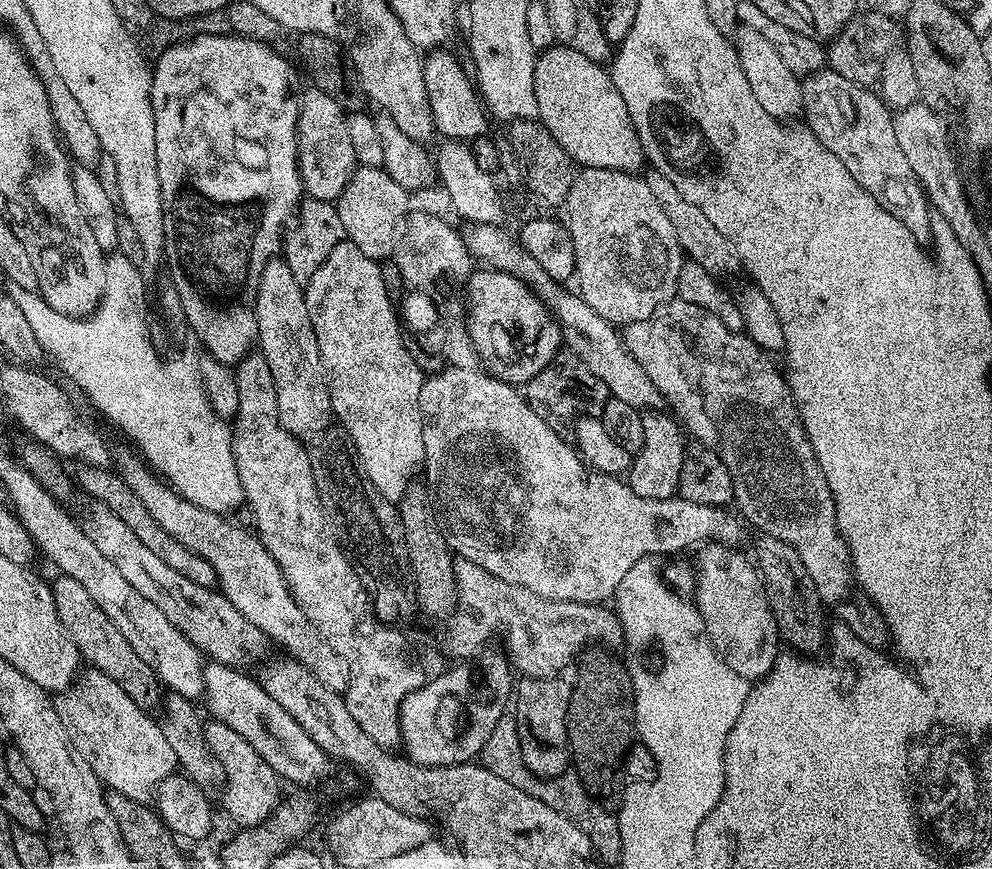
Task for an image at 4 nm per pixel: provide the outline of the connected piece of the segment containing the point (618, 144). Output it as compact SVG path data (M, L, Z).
M553 46L543 49L536 57L536 69L534 70L534 98L538 98L538 110L536 111L537 117L542 118L542 123L545 130L552 135L554 142L558 142L558 146L562 146L562 150L566 150L566 154L577 165L584 168L605 168L606 170L618 170L619 172L631 172L633 174L639 173L640 167L645 167L646 157L638 134L632 125L632 115L626 110L626 102L622 102L622 94L618 94L616 89L616 81L611 75L608 76L604 73L605 69L601 65L596 64L590 58L586 58L586 54L582 54L573 48L566 48L563 46Z

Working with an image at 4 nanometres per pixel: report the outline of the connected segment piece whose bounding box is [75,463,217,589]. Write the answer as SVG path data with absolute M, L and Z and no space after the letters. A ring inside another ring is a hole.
M77 463L76 480L80 483L80 488L95 502L99 507L109 508L111 512L118 518L122 518L122 522L126 522L126 527L133 532L137 538L153 552L162 562L166 562L166 566L178 570L178 574L182 574L186 578L190 578L190 582L198 582L198 586L203 588L215 589L217 587L216 575L214 574L214 566L210 566L210 562L206 562L206 558L202 558L198 554L194 554L194 550L188 550L186 546L182 546L182 542L178 542L178 538L170 538L170 534L166 534L166 530L162 530L162 526L158 526L158 522L154 522L154 518L147 512L146 506L142 506L142 501L138 498L138 494L134 494L134 490L130 490L130 486L126 486L126 482L115 471L108 472L107 467L99 468L93 464Z

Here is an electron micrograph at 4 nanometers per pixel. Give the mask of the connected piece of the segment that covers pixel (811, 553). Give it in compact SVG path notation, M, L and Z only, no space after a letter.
M681 303L680 308L672 307L665 306L658 309L643 324L623 325L622 339L624 345L628 348L628 353L636 359L638 366L642 366L642 370L646 370L650 382L654 382L654 386L660 391L663 403L665 405L669 404L667 407L671 409L676 419L686 429L687 435L695 438L710 450L714 450L714 454L718 454L718 458L722 458L722 462L726 462L726 470L730 470L730 478L732 479L734 504L735 507L740 507L741 513L739 512L739 515L745 521L748 519L757 528L755 530L757 533L782 538L782 542L786 542L790 546L794 546L794 550L798 550L798 558L802 558L802 566L806 566L806 574L810 574L810 578L816 587L816 593L819 594L821 601L825 605L831 606L831 604L838 603L839 600L846 599L851 594L852 588L854 592L852 556L848 552L846 542L840 537L840 531L836 525L836 507L834 506L834 498L830 494L830 486L822 474L822 466L818 466L816 455L810 446L804 425L800 423L800 412L796 408L796 401L792 398L792 389L788 386L785 373L781 369L779 372L768 361L771 360L769 353L765 352L763 348L759 348L747 334L743 331L735 332L730 330L730 326L723 324L714 314L705 312L703 308L695 308L692 304Z

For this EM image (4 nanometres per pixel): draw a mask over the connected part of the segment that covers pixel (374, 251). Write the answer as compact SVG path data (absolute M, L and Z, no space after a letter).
M357 167L339 200L335 201L338 218L342 218L344 235L366 258L377 262L395 253L402 235L402 225L409 215L409 191L398 186L383 167Z

